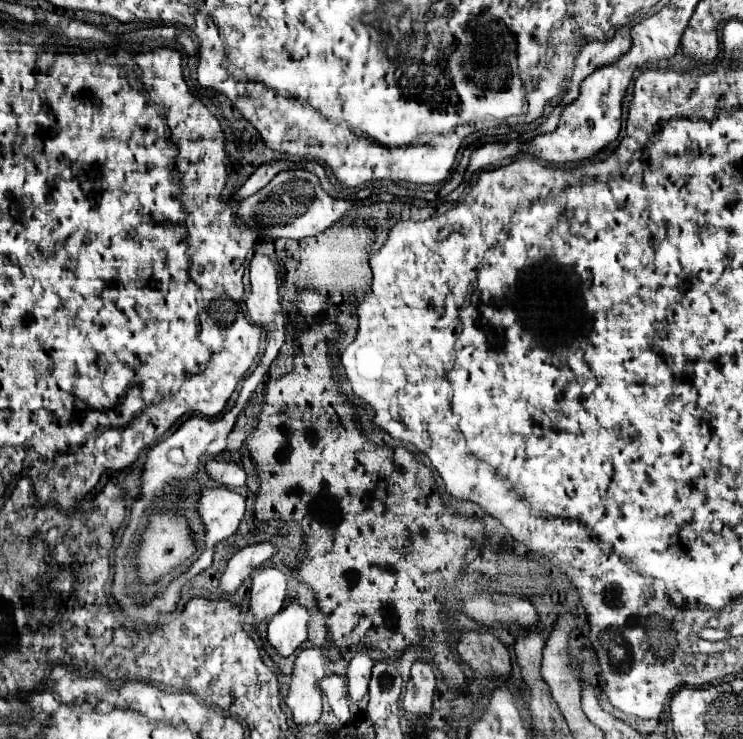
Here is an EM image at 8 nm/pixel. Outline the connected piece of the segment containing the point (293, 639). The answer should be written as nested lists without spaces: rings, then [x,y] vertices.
[[[292,602],[268,622],[268,642],[280,656],[290,656],[306,640],[308,612]]]

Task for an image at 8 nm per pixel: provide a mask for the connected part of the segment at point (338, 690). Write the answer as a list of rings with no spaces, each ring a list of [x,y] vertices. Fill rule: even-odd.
[[[328,676],[320,682],[322,694],[326,696],[332,712],[342,720],[348,722],[350,720],[350,710],[348,710],[348,690],[346,690],[346,682],[340,676]]]

